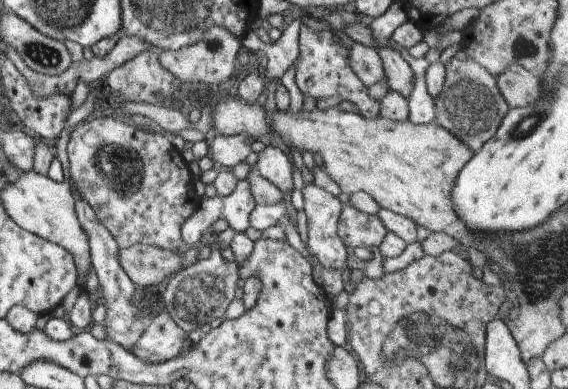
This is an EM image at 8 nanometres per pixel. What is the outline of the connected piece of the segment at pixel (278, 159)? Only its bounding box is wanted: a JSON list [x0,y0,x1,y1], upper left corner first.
[254,142,293,194]

